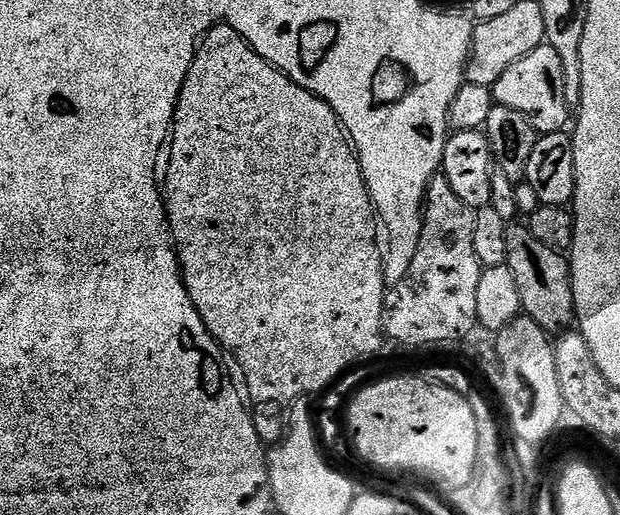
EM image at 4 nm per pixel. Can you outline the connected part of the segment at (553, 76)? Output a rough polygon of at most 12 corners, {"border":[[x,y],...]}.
{"border":[[543,44],[491,86],[538,134],[571,121],[567,61]]}

